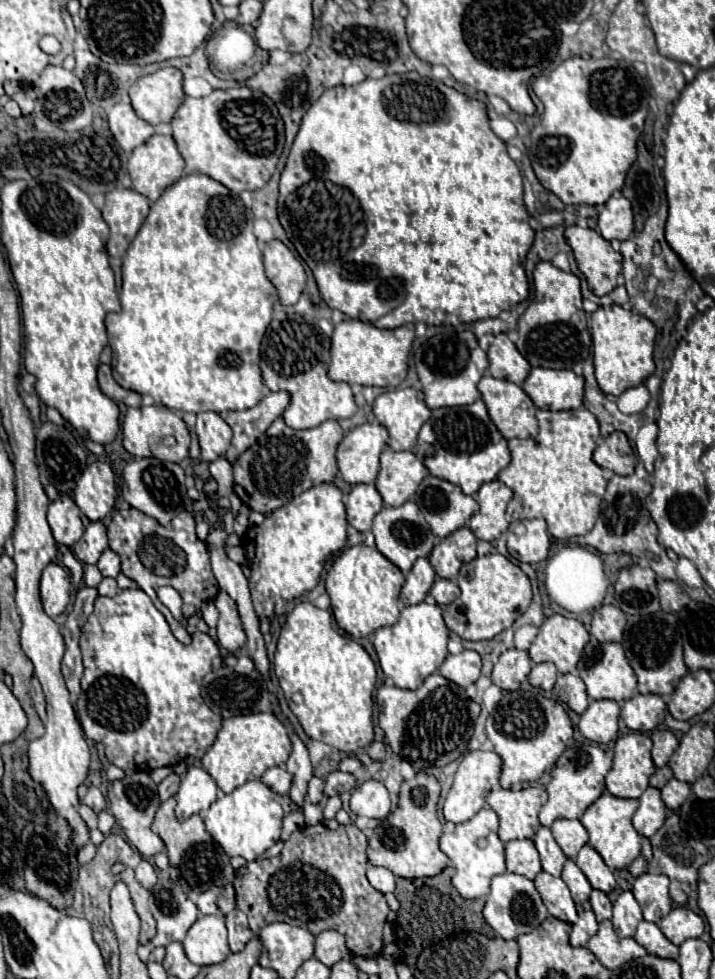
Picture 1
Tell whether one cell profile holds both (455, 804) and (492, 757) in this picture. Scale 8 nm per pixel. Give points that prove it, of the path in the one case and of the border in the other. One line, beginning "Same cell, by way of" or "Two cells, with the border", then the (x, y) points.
Same cell, by way of (462, 790), (476, 772)

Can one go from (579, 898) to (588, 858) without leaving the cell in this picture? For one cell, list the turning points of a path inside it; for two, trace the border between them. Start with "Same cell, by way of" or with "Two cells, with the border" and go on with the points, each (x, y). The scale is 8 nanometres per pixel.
Two cells, with the border (575, 860), (576, 864), (578, 865), (578, 868), (582, 870), (584, 876), (586, 876), (588, 882), (590, 882), (593, 889)

